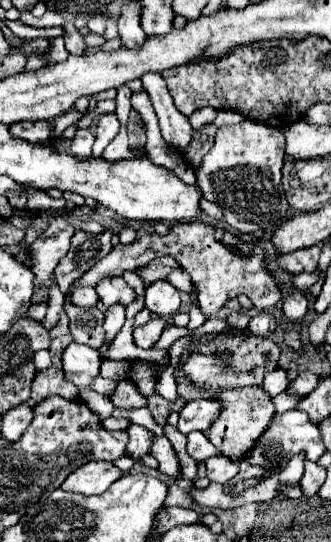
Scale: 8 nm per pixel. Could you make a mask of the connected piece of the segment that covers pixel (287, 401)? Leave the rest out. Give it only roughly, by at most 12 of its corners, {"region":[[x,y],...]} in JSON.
{"region":[[280,393],[272,399],[276,411],[294,409],[300,397]]}

